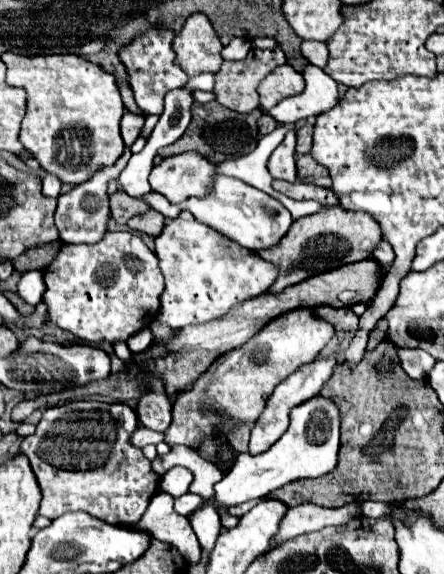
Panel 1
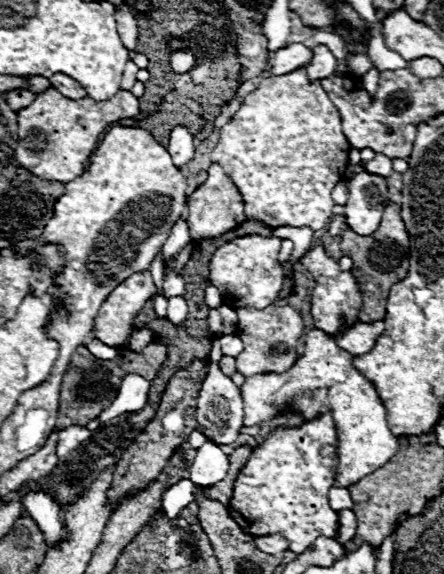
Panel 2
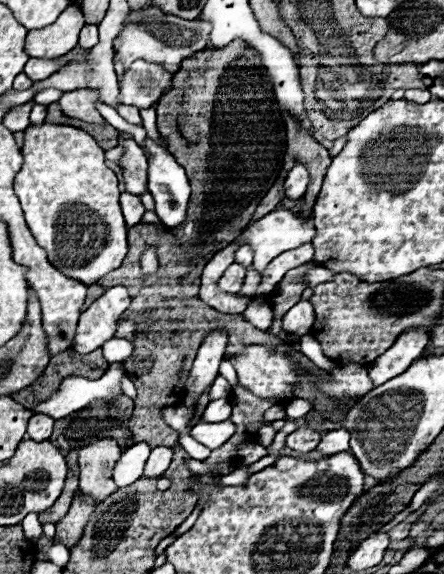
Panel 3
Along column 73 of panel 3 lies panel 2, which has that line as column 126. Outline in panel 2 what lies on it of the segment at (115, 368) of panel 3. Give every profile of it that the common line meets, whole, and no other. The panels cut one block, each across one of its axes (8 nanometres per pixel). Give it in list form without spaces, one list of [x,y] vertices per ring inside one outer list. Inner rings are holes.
[[[138,374],[126,376],[120,384],[118,396],[104,412],[100,412],[98,420],[106,422],[106,420],[112,420],[120,414],[142,410],[146,406],[146,400],[148,400],[148,390],[150,390],[150,382],[146,378],[142,378]]]

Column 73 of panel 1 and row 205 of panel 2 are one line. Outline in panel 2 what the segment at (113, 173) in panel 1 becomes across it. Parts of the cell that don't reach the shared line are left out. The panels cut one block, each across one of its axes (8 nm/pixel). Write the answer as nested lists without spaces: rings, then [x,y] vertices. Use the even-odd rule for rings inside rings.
[[[212,162],[208,168],[208,180],[202,186],[198,186],[192,196],[188,196],[188,218],[186,218],[186,222],[190,228],[190,236],[194,240],[220,236],[220,234],[236,228],[238,224],[242,224],[244,218],[246,218],[244,216],[244,202],[242,202],[240,192],[236,190],[230,176],[226,176],[222,166]]]

